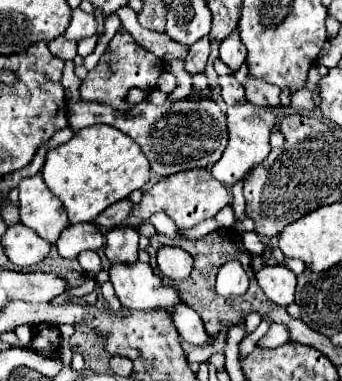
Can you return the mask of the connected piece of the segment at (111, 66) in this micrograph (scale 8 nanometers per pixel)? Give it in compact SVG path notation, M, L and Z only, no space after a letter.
M120 28L116 32L116 36L110 40L108 50L102 54L98 66L94 70L88 72L86 80L80 84L80 98L82 100L96 100L96 102L104 102L116 110L128 110L128 106L124 104L124 96L130 88L142 88L142 90L154 90L156 82L162 74L164 62L154 56L152 52L148 52L146 48L142 48L128 30Z

